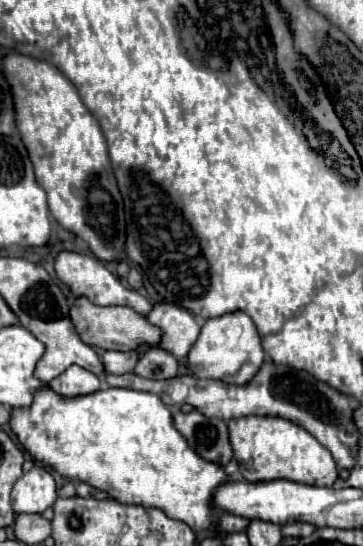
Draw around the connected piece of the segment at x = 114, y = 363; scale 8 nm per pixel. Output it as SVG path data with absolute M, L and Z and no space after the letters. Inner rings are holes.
M145 343L145 345L139 345L137 349L131 349L131 351L105 351L105 355L103 355L105 373L113 373L113 375L131 373L135 369L135 363L149 349L151 349L151 345Z

